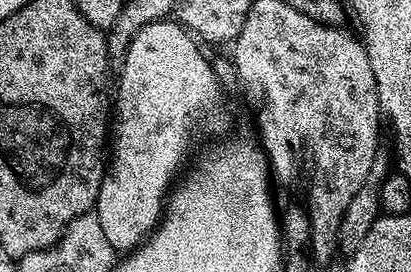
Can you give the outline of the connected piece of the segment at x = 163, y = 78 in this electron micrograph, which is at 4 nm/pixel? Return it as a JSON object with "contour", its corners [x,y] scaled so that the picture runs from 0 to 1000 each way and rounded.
{"contour":[[[404,66],[338,107],[314,147],[314,180],[292,224],[294,298],[280,309],[280,482],[270,500],[270,570],[241,684],[231,768],[241,831],[251,831],[251,864],[287,930],[311,930],[336,897],[350,897],[392,820],[406,724],[436,636],[453,614],[450,585],[479,515],[496,500],[538,500],[557,471],[557,412],[547,401],[547,353],[538,342],[528,265],[509,239],[487,173],[491,165],[428,70]]]}

